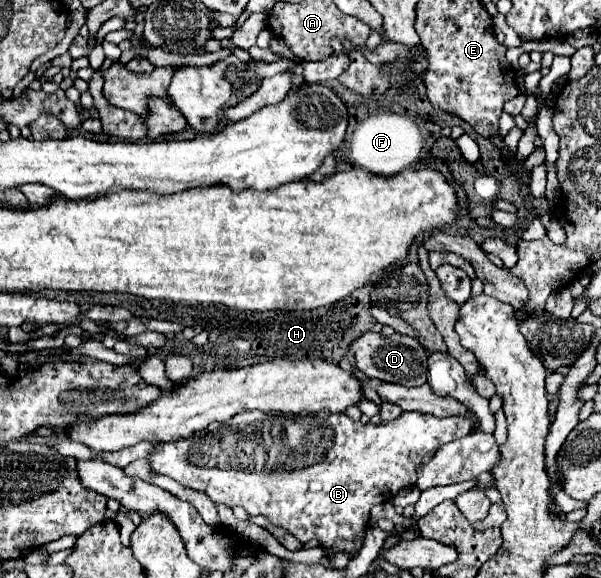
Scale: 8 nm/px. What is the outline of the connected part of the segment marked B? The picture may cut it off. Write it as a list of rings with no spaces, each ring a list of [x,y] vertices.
[[[241,412],[237,416],[233,416],[231,420],[223,422],[223,424],[211,424],[207,430],[201,430],[197,434],[193,434],[189,440],[181,440],[177,444],[155,444],[153,450],[149,452],[149,466],[153,470],[153,474],[159,474],[159,476],[169,476],[173,480],[177,480],[179,484],[183,484],[185,488],[191,488],[191,490],[199,490],[199,492],[205,492],[215,504],[225,504],[229,508],[235,508],[235,506],[243,506],[251,516],[265,516],[273,526],[279,526],[287,532],[291,532],[293,536],[297,536],[303,544],[309,542],[309,540],[317,540],[321,546],[327,546],[327,548],[333,548],[335,552],[349,552],[351,558],[355,558],[361,550],[361,544],[363,544],[363,536],[365,536],[365,528],[369,524],[369,510],[375,506],[375,504],[383,504],[383,502],[389,502],[399,490],[407,488],[407,486],[413,486],[415,480],[417,480],[417,474],[415,474],[415,466],[421,464],[421,460],[427,460],[439,446],[443,446],[445,442],[451,442],[455,438],[463,438],[467,436],[471,430],[473,430],[473,420],[469,418],[463,418],[463,416],[447,416],[447,418],[437,418],[433,414],[421,414],[421,412],[403,412],[397,420],[391,420],[391,422],[381,422],[381,424],[361,424],[361,422],[355,422],[351,418],[347,418],[345,414],[337,412],[337,414],[329,414],[329,416],[321,416],[317,418],[315,422],[315,430],[311,432],[305,432],[301,436],[301,444],[297,448],[289,448],[287,442],[285,442],[285,426],[291,426],[293,420],[299,420],[295,416],[281,416],[281,414],[261,414],[261,412]]]

